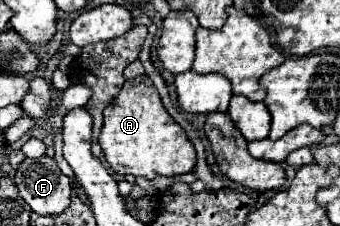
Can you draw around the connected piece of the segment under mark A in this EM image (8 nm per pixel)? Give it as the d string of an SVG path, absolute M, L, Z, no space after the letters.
M145 75L125 81L121 93L109 105L109 117L103 121L99 145L111 169L119 175L143 175L147 179L155 179L155 175L173 177L191 173L197 163L193 143L167 113L153 81Z

